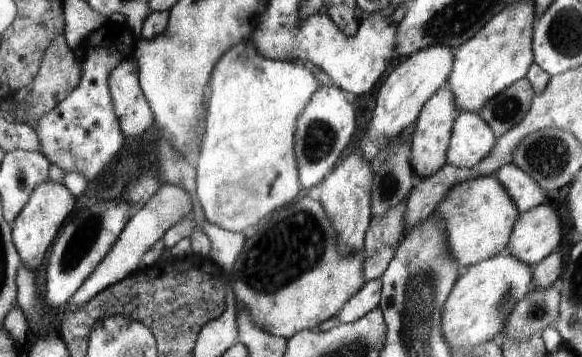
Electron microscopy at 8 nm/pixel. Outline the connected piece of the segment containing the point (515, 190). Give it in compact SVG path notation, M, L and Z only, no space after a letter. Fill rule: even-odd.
M512 162L505 164L495 172L494 176L503 183L520 215L544 202L546 192L518 165Z

